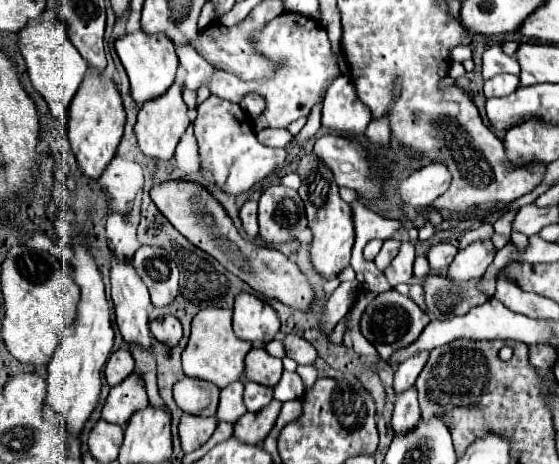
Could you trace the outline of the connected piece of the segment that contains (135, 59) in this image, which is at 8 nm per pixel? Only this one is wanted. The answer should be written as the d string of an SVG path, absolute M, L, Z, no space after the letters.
M137 31L133 35L125 35L125 37L117 39L115 49L129 75L131 97L135 99L135 103L143 105L151 99L157 99L173 85L175 73L179 67L179 59L177 59L173 43L165 35L147 35L143 31Z

